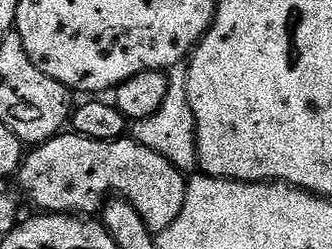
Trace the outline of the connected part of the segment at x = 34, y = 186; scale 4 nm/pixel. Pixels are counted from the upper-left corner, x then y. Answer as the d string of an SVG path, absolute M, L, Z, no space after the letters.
M62 132L31 150L34 151L23 157L16 183L39 211L94 216L113 192L130 202L132 208L140 212L146 227L157 232L167 230L184 208L187 175L164 160L164 156L152 152L152 148L144 148L144 144L135 142L133 137L123 136L114 142L105 142Z

